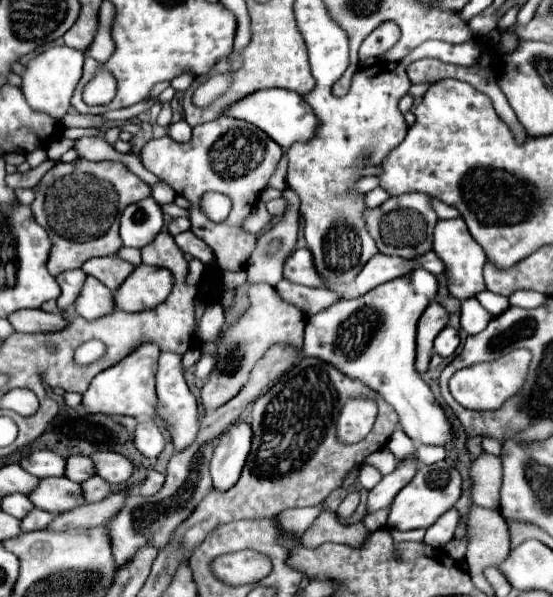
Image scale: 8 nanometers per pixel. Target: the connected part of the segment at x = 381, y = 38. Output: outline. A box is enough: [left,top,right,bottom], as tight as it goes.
[359,21,399,63]

